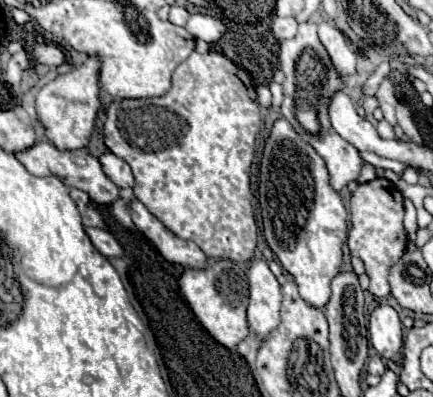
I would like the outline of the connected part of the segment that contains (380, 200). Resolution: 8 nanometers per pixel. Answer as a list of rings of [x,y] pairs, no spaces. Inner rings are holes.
[[[376,177],[368,183],[360,183],[356,191],[350,195],[350,213],[352,225],[348,233],[348,247],[354,257],[360,257],[366,265],[366,273],[370,275],[368,291],[374,297],[386,297],[390,293],[388,271],[398,259],[404,255],[408,245],[408,235],[404,229],[404,205],[402,193],[396,185],[384,177]]]

